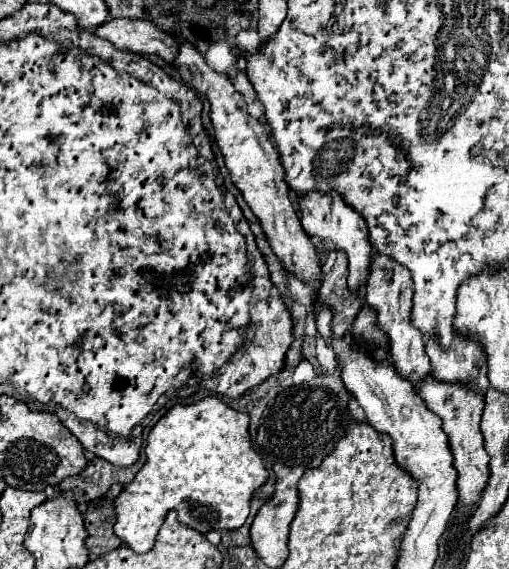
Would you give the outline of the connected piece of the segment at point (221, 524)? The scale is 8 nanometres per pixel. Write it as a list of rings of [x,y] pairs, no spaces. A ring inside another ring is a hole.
[[[211,395],[191,405],[173,405],[149,431],[145,447],[147,453],[145,465],[137,471],[133,481],[123,487],[123,491],[117,495],[117,501],[113,501],[115,535],[123,543],[127,543],[135,553],[145,553],[153,547],[155,535],[167,511],[171,509],[177,511],[179,521],[183,525],[189,525],[199,533],[205,533],[209,529],[229,531],[241,527],[249,515],[249,499],[253,491],[261,487],[267,479],[265,465],[251,447],[247,427],[249,427],[249,417],[245,413],[231,409],[229,405]]]

